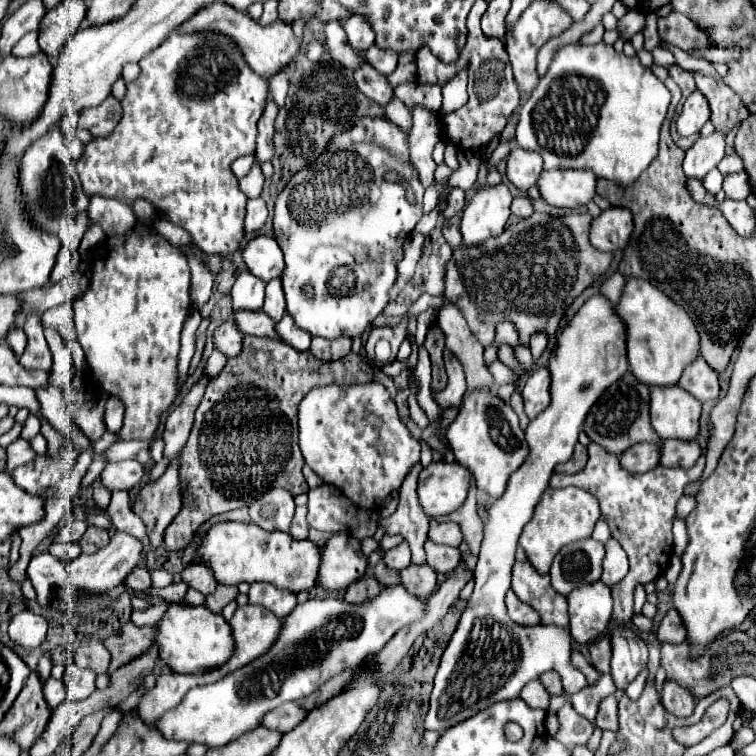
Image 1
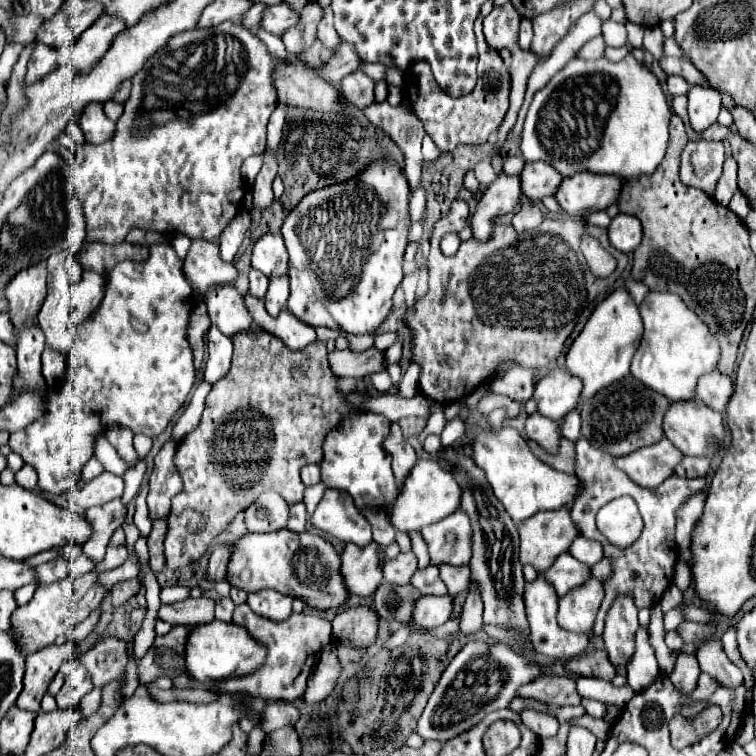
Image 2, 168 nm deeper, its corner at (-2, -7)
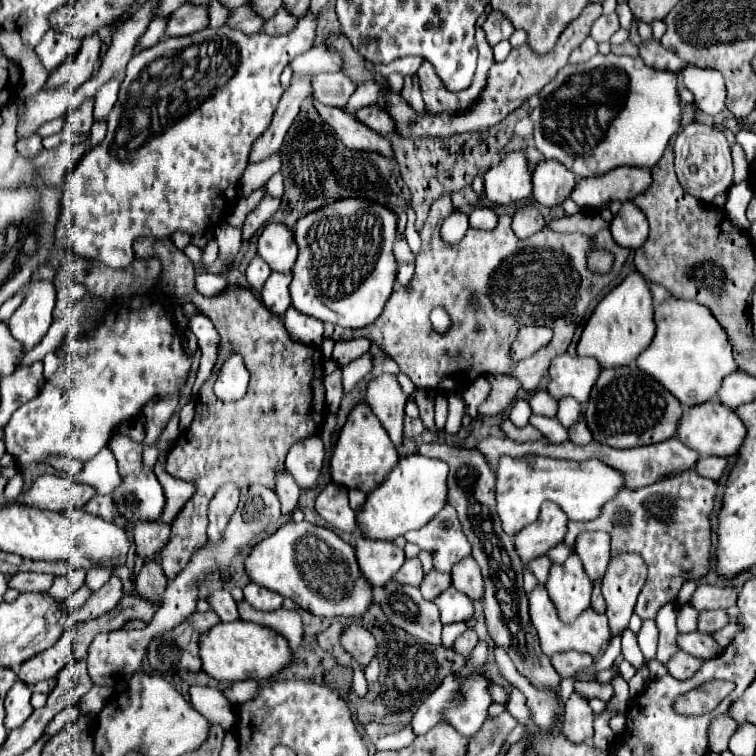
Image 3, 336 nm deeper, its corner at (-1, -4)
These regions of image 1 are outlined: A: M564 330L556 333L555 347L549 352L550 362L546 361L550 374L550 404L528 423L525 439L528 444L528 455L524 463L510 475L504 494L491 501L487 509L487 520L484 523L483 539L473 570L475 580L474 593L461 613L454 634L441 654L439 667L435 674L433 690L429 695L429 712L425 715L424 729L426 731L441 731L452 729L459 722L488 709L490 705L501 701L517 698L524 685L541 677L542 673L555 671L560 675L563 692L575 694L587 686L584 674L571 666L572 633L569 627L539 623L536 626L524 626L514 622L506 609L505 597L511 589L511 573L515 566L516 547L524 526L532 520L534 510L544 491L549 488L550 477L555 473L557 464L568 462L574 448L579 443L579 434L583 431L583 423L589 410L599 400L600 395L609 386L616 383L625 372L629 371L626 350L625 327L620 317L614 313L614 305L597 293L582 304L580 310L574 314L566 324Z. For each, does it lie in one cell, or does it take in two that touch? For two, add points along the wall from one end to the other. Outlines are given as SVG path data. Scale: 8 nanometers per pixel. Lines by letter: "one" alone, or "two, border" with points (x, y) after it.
A: one

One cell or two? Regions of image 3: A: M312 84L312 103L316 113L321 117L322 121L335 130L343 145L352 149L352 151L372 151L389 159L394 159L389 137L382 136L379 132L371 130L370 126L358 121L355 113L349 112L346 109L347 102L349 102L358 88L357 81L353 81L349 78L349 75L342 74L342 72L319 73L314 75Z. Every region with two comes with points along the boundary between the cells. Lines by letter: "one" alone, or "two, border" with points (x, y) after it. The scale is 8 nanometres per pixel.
A: two, border (313, 99), (327, 105), (345, 107)

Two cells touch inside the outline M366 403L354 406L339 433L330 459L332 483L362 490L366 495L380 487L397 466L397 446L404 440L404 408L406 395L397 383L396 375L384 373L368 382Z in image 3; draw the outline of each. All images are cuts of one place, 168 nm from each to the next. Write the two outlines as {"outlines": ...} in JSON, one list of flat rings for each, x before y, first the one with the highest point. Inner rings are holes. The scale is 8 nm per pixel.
{"outlines":[[[384,373,368,382,366,403,381,421,395,447,404,440,404,408,406,395,397,383,396,375]],[[359,403,354,407,345,426,338,433,333,457,330,459,330,474,332,483,345,486,348,491,359,489,368,495,383,484,400,458,397,456,396,447,370,406,367,403]]]}

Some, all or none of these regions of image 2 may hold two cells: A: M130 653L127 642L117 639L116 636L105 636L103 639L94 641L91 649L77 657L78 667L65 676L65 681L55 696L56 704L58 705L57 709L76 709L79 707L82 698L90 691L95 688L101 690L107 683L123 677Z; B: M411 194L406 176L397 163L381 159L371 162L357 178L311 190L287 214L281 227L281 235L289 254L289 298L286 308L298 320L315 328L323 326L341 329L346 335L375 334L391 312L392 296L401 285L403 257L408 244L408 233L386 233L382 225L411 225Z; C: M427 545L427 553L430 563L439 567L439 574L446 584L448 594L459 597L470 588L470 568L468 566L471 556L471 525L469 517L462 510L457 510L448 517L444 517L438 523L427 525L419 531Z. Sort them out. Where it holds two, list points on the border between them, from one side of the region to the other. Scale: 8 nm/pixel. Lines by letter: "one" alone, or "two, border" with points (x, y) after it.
A: two, border (79, 665), (81, 664), (89, 673), (91, 682), (95, 687)
B: one
C: two, border (467, 565), (443, 563), (439, 567)

